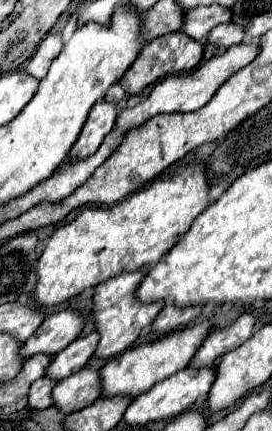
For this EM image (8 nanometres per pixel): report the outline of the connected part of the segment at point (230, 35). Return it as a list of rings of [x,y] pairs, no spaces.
[[[232,22],[212,28],[212,32],[206,36],[206,40],[216,44],[218,48],[230,48],[234,44],[240,44],[242,38],[244,38],[244,32],[240,32],[240,28],[236,28],[236,24]]]

